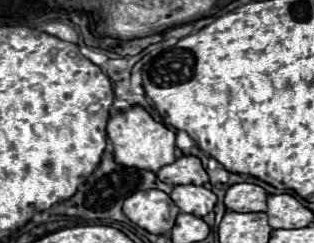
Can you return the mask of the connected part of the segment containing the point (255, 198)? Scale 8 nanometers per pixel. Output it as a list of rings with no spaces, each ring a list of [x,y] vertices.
[[[242,182],[228,188],[224,204],[234,212],[266,212],[266,198],[268,194],[262,186]]]

